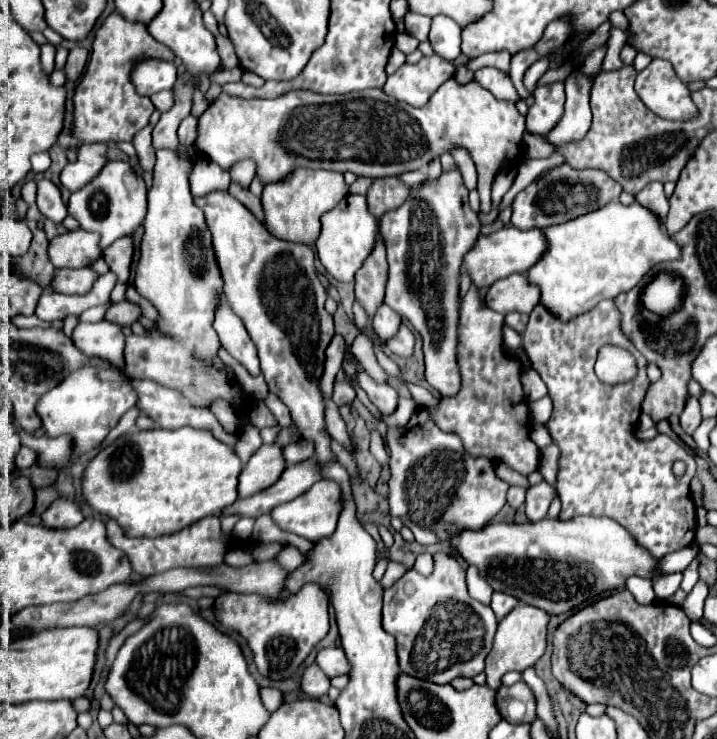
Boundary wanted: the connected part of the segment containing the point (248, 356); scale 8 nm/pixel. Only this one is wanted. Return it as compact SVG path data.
M222 298L222 302L216 308L216 320L214 320L214 330L220 338L220 344L252 374L258 376L260 374L260 364L258 364L258 356L256 356L256 346L252 342L252 338L248 336L242 320L232 312L232 308L228 308L226 300Z

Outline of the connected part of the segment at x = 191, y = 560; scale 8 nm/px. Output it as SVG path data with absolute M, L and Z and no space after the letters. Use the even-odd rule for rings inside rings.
M208 516L182 532L176 532L172 536L160 536L160 538L130 538L124 534L124 530L116 524L116 520L108 520L108 538L110 542L124 550L126 556L132 562L132 568L142 578L156 576L160 572L172 570L172 568L208 568L208 566L220 566L224 564L224 556L230 550L230 542L234 540L234 534L224 534L220 530L220 516Z

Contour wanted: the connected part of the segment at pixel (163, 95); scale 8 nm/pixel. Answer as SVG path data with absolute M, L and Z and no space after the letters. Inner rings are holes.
M164 90L164 92L158 92L150 98L154 102L154 106L160 110L160 112L166 112L172 108L174 104L174 92L172 90Z

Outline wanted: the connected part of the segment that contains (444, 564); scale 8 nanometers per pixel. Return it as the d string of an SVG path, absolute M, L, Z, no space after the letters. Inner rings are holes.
M436 552L430 576L408 570L392 588L384 590L382 628L398 642L404 674L448 684L456 676L474 678L484 672L484 660L492 650L496 632L496 616L490 606L468 594L464 562L454 554Z

